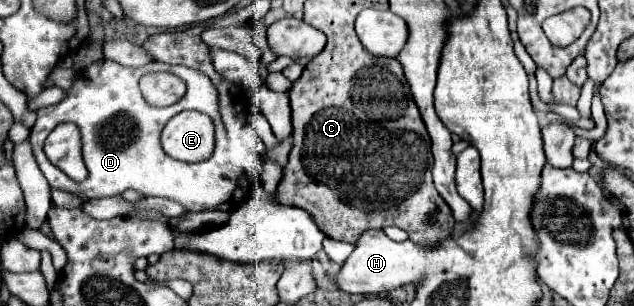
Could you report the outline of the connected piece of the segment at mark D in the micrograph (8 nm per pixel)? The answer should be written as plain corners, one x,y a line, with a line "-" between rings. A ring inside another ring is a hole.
100,59
80,73
78,81
68,91
64,101
50,107
42,107
36,113
38,119
30,129
28,141
32,145
32,153
36,157
40,171
48,179
50,187
70,191
86,199
112,197
112,195
120,195
126,189
136,189
144,197
168,197
180,201
188,211
206,211
206,209
234,211
246,197
246,191
252,187
250,163
254,163
252,162
254,159
260,159
263,165
267,159
265,145
260,137
250,137
246,109
243,116
238,116
234,120
220,119
218,91
210,81
210,77
198,69
178,67
170,63
154,61
144,67
132,69
132,67
122,67
110,59
-
162,69
170,69
170,73
182,77
188,87
186,95
178,103
168,105
164,109
148,105
138,89
138,79
144,73
162,71
-
184,109
196,109
200,113
206,113
216,125
216,149
212,157
206,161
198,161
198,163
176,161
168,157
160,145
160,133
166,121
-
62,122
74,122
80,130
82,156
89,172
88,179
84,183
74,183
72,179
66,179
66,175
58,167
54,167
42,151
48,133
-
237,170
243,171
239,177

